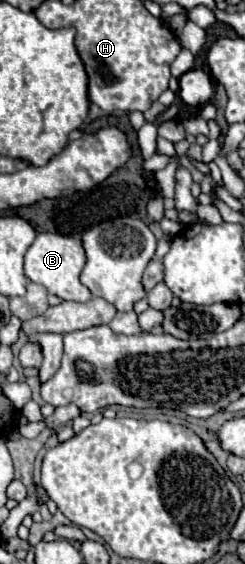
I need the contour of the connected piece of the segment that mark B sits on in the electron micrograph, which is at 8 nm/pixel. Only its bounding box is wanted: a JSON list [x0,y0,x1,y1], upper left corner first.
[25,232,91,303]

